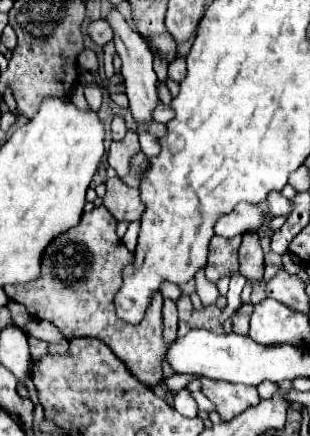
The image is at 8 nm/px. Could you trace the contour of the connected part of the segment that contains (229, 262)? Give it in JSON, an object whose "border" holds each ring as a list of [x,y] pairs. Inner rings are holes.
{"border":[[[213,237],[209,247],[209,261],[207,261],[207,279],[211,283],[217,283],[219,277],[223,277],[229,271],[235,271],[239,267],[237,263],[237,251],[241,245],[241,237],[225,239],[225,237]]]}

